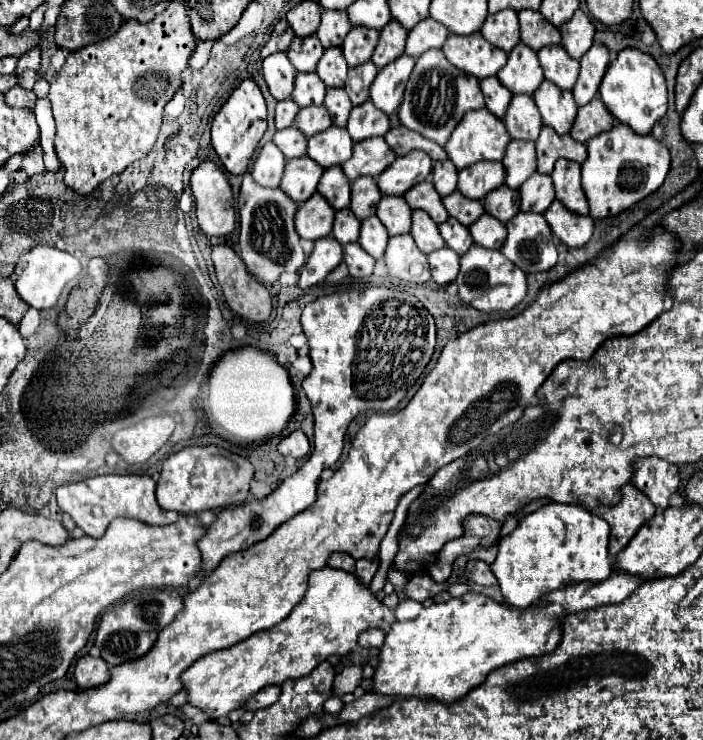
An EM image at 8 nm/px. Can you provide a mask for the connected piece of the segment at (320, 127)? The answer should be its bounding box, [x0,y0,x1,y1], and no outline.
[294,107,332,137]

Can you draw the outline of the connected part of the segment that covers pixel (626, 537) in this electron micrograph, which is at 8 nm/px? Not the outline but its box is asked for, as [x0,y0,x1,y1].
[594,483,656,559]

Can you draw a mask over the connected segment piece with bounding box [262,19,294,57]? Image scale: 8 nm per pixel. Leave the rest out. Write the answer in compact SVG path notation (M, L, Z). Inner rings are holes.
M280 19L270 35L270 41L262 47L262 57L268 57L278 51L288 51L288 45L292 43L292 39L294 39L294 33L292 33L288 21Z

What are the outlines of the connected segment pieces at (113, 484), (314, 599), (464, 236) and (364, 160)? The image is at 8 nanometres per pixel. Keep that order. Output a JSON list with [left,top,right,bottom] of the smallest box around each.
[[56,475,180,539],[180,567,394,719],[440,217,474,255],[342,137,396,181]]

